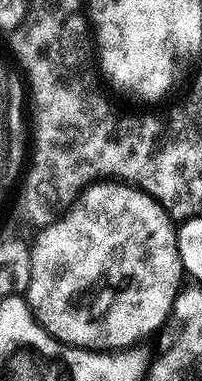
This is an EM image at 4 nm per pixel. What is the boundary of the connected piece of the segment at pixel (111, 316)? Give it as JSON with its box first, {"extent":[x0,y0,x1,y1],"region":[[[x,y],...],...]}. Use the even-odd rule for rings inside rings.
{"extent":[25,181,185,351],"region":[[[96,181],[88,184],[75,198],[75,202],[59,218],[54,219],[48,227],[38,228],[36,235],[39,236],[36,237],[35,243],[33,239],[30,244],[31,272],[29,273],[29,285],[25,292],[25,298],[33,317],[54,339],[68,343],[71,347],[84,347],[90,351],[122,351],[125,347],[140,344],[143,341],[141,339],[162,325],[167,314],[169,316],[172,314],[175,298],[185,283],[183,262],[177,253],[176,230],[176,224],[167,214],[167,210],[152,195],[146,195],[139,187],[122,181]]]}

